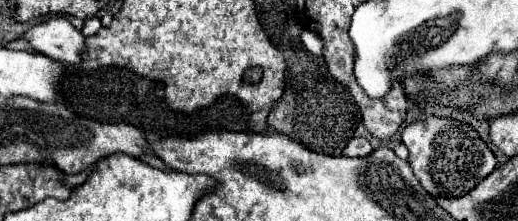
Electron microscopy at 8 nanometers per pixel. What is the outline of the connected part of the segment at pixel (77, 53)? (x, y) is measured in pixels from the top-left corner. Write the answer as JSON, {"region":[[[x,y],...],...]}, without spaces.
{"region":[[[52,17],[50,21],[32,27],[24,39],[50,59],[72,65],[78,65],[86,51],[86,37],[64,17]]]}

